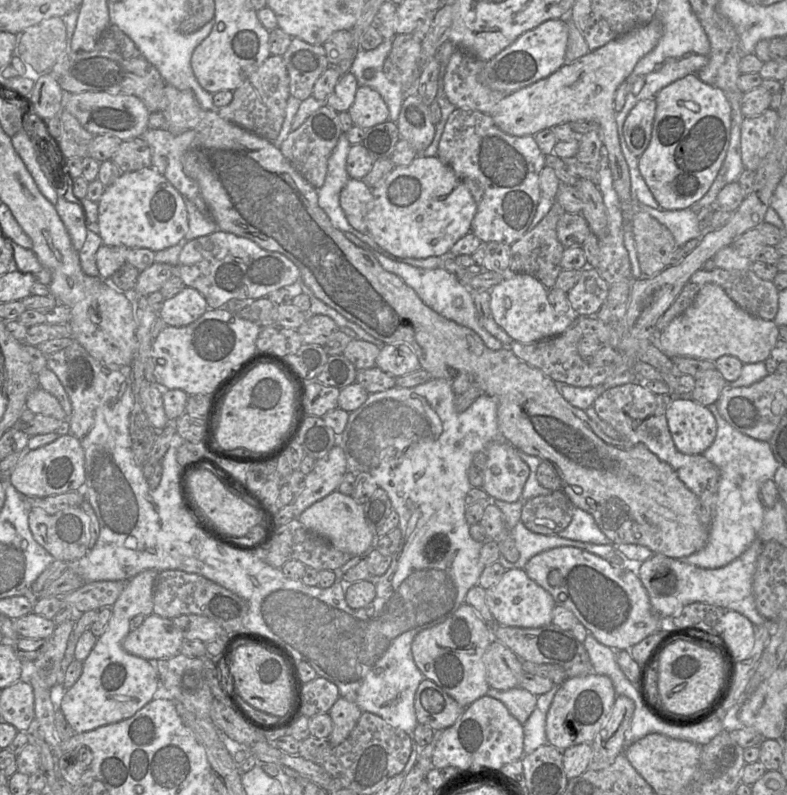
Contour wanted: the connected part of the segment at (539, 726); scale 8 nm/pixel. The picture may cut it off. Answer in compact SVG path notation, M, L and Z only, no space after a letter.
M560 685L537 697L537 704L528 720L523 724L524 753L530 754L537 748L548 743L545 725L546 715Z

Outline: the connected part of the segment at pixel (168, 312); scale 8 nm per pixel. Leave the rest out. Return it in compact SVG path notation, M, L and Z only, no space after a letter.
M185 287L175 296L165 299L159 317L168 326L183 327L196 321L207 310L204 296L194 288Z

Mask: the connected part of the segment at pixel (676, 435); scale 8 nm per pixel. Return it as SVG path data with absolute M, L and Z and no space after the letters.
M691 396L673 397L666 418L676 448L687 455L702 455L717 434L716 420L708 409Z

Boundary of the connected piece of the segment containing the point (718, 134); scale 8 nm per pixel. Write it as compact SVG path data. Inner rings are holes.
M688 74L687 76L670 83L669 85L661 89L656 94L654 99L656 101L656 112L652 127L652 137L649 146L639 157L639 170L661 208L665 210L679 210L690 208L694 203L702 199L702 197L708 192L714 180L716 179L718 172L720 171L720 168L722 167L722 164L726 157L731 137L731 105L724 91L717 87L713 87L707 83L704 83L699 79L697 74ZM681 99L685 101L695 101L699 104L700 110L698 112L693 112L685 108L684 106L680 106L678 104L678 101Z

